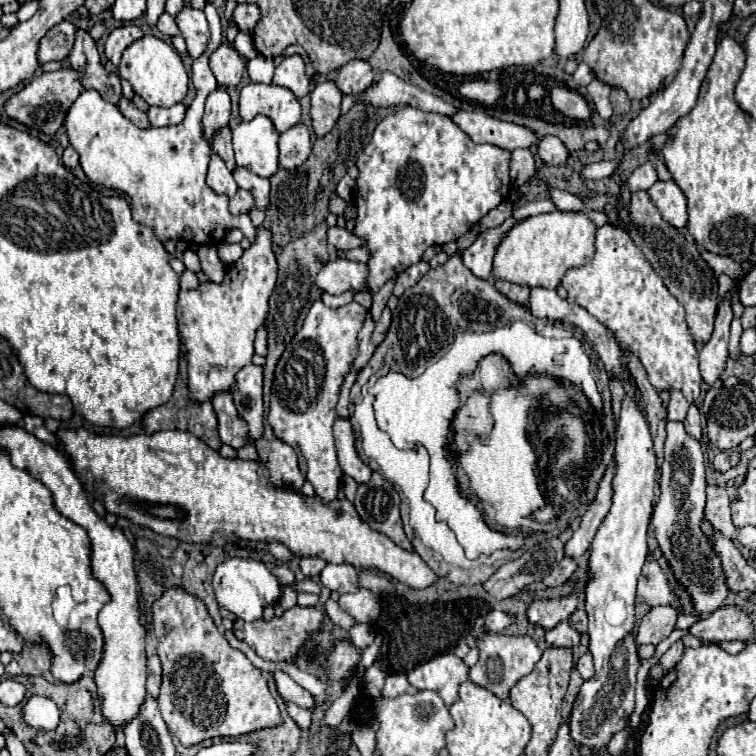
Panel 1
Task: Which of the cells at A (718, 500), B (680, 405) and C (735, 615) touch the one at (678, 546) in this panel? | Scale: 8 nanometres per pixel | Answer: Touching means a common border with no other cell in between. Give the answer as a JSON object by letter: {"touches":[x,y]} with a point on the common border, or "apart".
{"A":{"touches":[705,502]},"B":{"touches":[674,420]},"C":{"touches":[709,614]}}

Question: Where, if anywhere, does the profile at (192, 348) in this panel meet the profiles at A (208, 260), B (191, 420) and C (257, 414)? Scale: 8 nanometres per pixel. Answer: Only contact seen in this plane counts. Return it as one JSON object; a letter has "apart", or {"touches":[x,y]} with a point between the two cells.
{"A":{"touches":[221,280]},"B":{"touches":[187,384]},"C":{"touches":[237,372]}}

